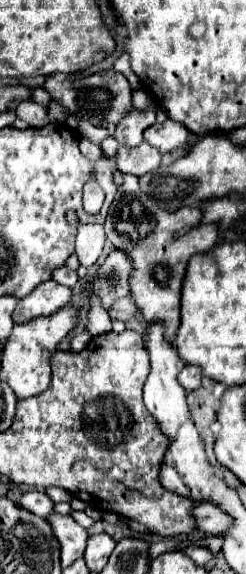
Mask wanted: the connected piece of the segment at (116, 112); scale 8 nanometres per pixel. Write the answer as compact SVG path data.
M100 70L88 78L82 80L64 80L58 82L56 78L48 76L44 86L42 86L52 100L60 102L68 112L80 116L82 120L88 120L96 126L114 126L116 120L120 120L120 116L124 116L124 112L128 112L128 108L132 108L132 88L128 84L128 80L116 72L116 70Z

